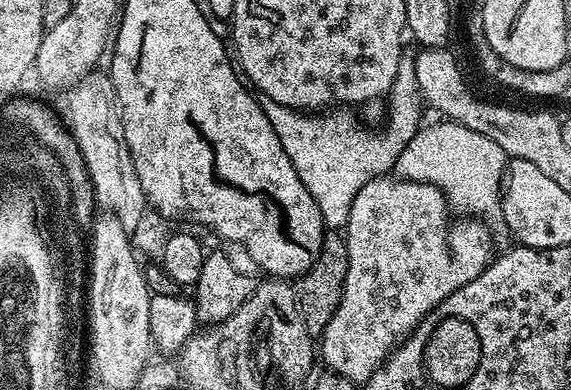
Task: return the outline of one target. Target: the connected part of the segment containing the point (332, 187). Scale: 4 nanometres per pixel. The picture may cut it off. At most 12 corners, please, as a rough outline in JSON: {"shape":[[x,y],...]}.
{"shape":[[401,55],[388,132],[348,110],[264,100],[282,150],[325,225],[395,169],[426,105]]}

